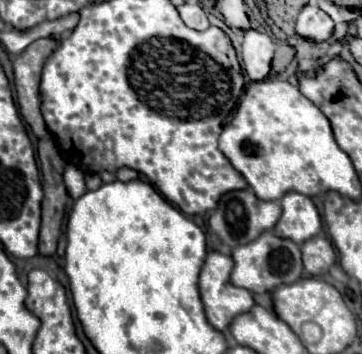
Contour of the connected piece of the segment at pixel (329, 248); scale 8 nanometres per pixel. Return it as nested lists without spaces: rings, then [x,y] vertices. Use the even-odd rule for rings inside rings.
[[[317,235],[315,239],[307,239],[307,243],[301,245],[301,253],[303,253],[305,271],[309,271],[311,275],[325,275],[335,263],[333,245],[323,235]]]

